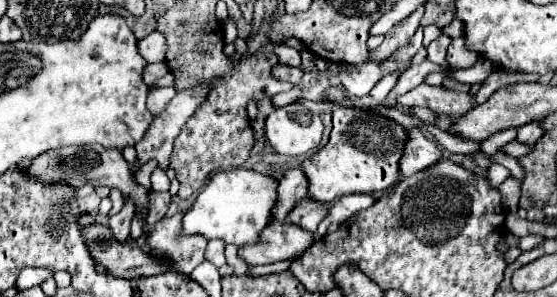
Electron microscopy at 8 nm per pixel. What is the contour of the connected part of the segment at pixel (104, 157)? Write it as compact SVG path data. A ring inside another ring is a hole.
M83 145L83 147L63 147L63 149L53 149L47 151L31 161L27 171L41 181L47 183L67 183L73 187L83 187L85 183L91 183L93 187L105 185L111 189L119 189L123 199L131 199L135 203L135 215L139 215L143 235L147 237L147 231L151 231L151 225L147 223L147 209L149 209L149 191L137 183L137 179L131 173L131 165L123 159L121 151L105 149L101 145Z

